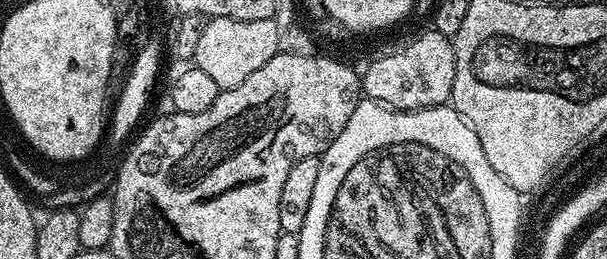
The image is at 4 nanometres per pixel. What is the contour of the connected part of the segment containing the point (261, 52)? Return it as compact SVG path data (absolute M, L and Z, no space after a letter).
M209 18L202 29L202 37L198 37L194 63L212 80L218 81L221 89L227 89L242 85L250 73L262 69L262 65L266 65L266 61L270 61L270 57L278 52L278 32L273 18L262 21Z

